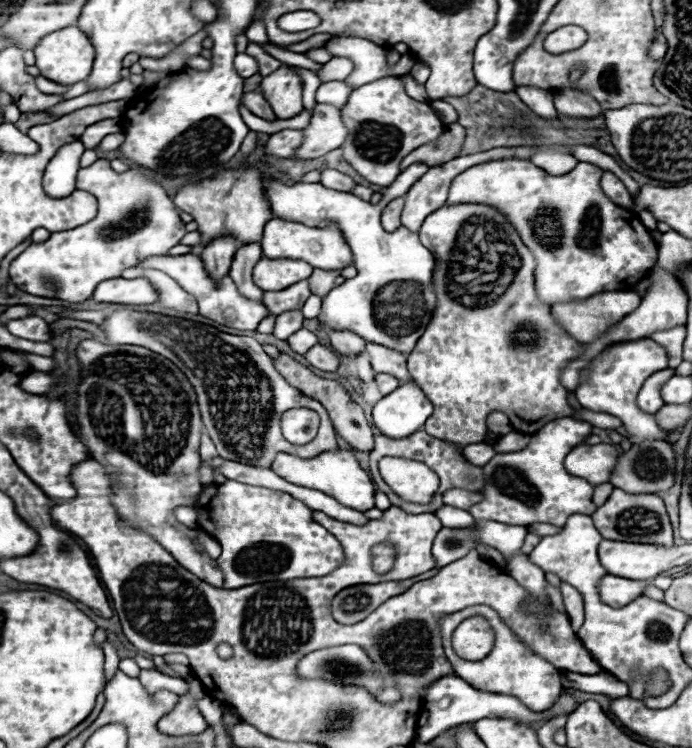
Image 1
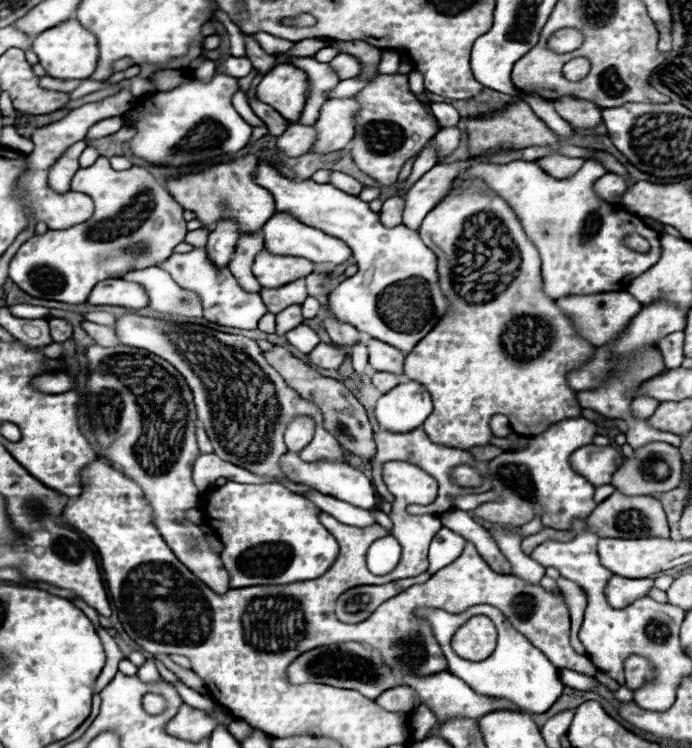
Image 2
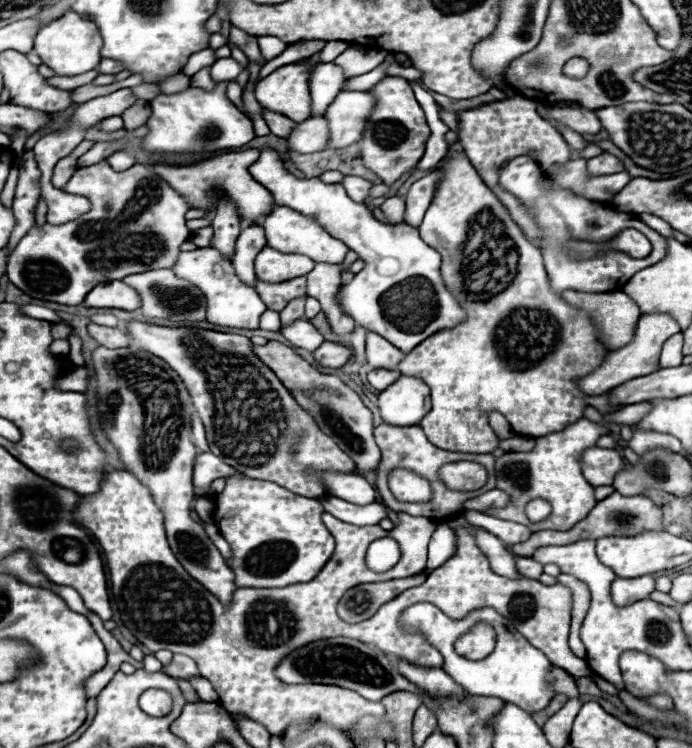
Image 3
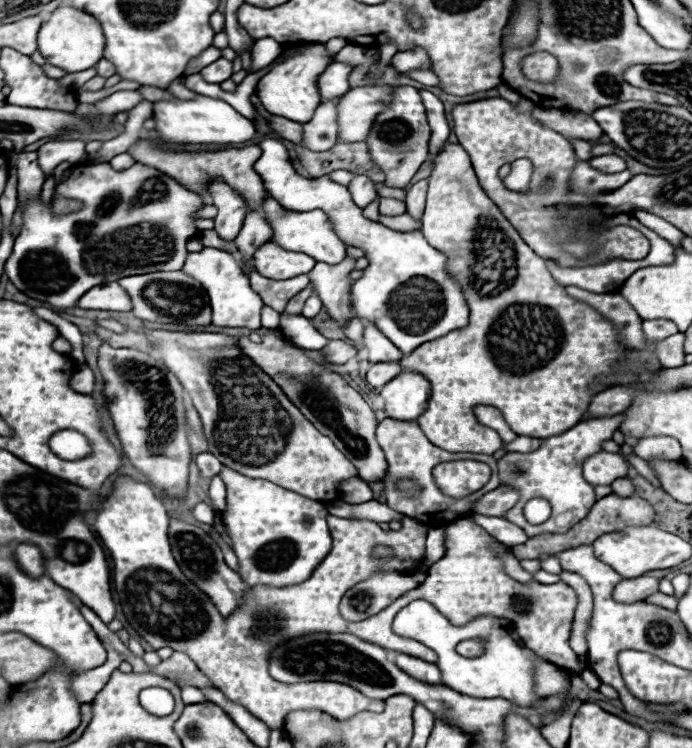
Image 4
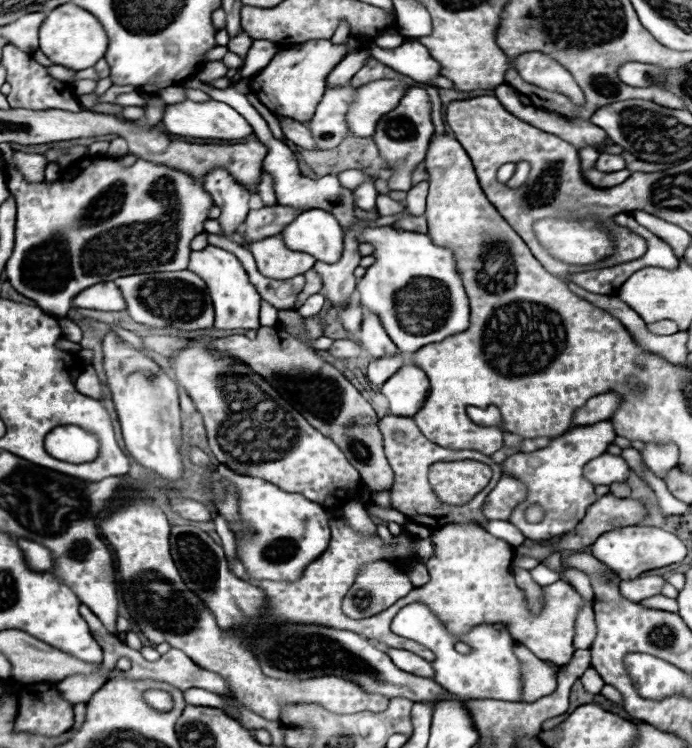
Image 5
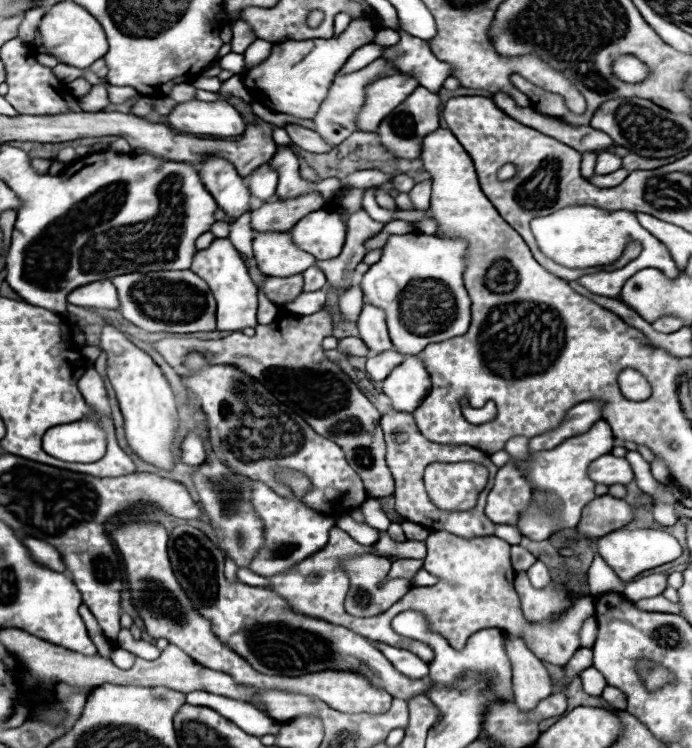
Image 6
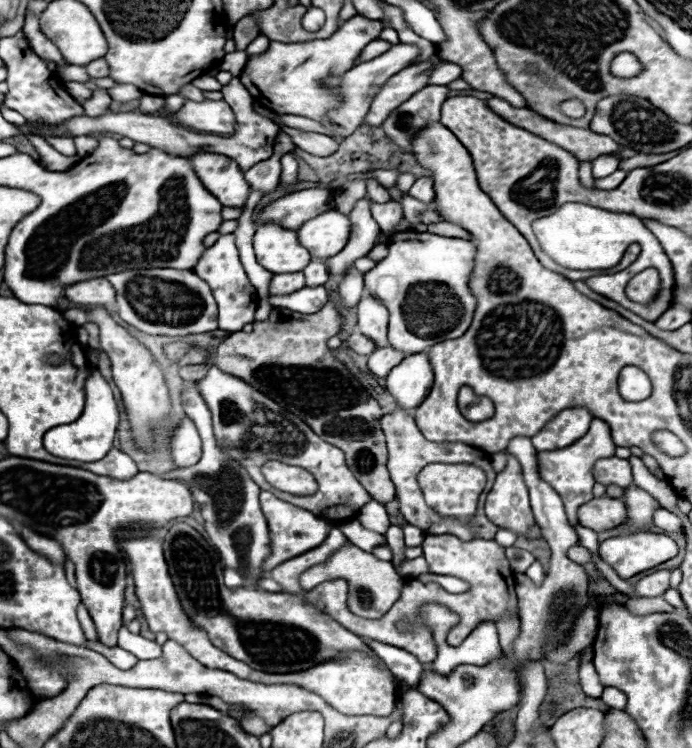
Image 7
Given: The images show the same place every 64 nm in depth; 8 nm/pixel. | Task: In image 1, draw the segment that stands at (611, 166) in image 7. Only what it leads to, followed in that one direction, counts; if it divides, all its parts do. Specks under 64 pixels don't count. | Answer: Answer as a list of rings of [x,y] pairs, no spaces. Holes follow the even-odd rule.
[[[492,160],[478,166],[470,166],[470,170],[458,174],[458,178],[454,178],[454,182],[450,184],[446,204],[466,202],[496,206],[496,210],[504,214],[508,222],[512,222],[514,230],[518,230],[518,236],[532,252],[536,260],[536,294],[546,306],[552,308],[562,302],[580,302],[606,290],[632,290],[646,276],[646,272],[656,260],[658,246],[650,238],[648,230],[642,226],[634,212],[614,206],[614,202],[610,202],[602,194],[602,188],[598,186],[600,176],[602,168],[588,162],[578,162],[578,166],[568,174],[552,176],[542,168],[534,166],[530,160]]]

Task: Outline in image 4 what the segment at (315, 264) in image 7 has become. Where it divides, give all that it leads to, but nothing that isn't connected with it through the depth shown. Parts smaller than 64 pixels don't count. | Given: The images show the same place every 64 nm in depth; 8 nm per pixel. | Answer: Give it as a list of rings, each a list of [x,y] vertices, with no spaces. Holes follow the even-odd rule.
[[[306,288],[306,290],[302,290],[300,294],[296,294],[296,296],[288,302],[284,314],[302,314],[302,306],[304,306],[304,302],[306,302],[306,298],[308,298],[310,294],[312,294],[312,288]]]

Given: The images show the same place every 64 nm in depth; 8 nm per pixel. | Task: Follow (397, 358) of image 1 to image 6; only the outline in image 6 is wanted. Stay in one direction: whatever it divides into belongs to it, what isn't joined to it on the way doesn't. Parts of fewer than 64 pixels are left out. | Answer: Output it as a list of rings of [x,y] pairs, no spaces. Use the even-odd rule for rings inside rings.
[[[364,304],[362,314],[358,318],[358,336],[366,342],[370,356],[386,352],[386,350],[394,350],[386,330],[384,310],[378,310],[376,306]]]

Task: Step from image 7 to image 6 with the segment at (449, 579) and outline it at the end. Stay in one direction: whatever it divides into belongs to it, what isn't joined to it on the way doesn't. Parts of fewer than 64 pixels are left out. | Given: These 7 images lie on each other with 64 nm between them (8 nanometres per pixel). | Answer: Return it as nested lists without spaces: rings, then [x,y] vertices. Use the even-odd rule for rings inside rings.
[[[422,568],[411,579],[411,584],[413,586],[431,586],[436,584],[437,581],[438,581],[438,578],[431,575],[429,572],[427,572]]]

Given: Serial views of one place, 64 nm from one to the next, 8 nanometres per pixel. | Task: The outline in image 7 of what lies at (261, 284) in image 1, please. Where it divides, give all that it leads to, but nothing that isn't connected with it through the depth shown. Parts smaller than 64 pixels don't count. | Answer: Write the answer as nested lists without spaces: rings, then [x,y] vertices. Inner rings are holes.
[[[272,222],[258,226],[254,234],[254,250],[258,264],[272,274],[302,272],[310,262],[310,252],[298,244],[294,230],[280,228]]]

